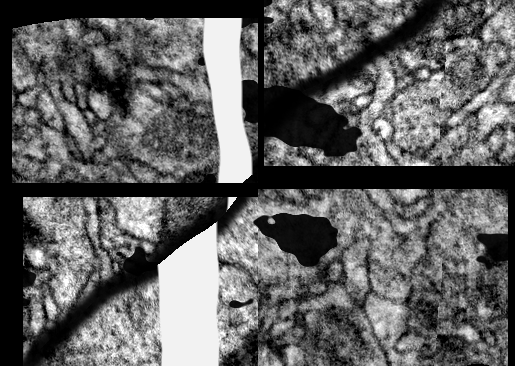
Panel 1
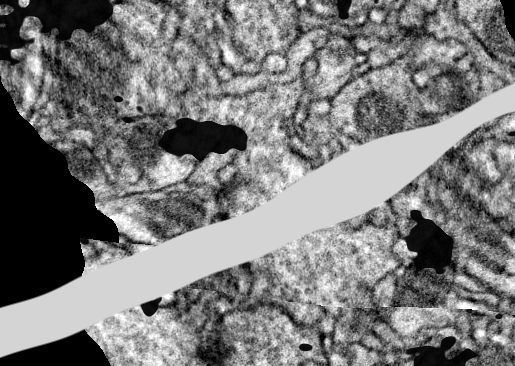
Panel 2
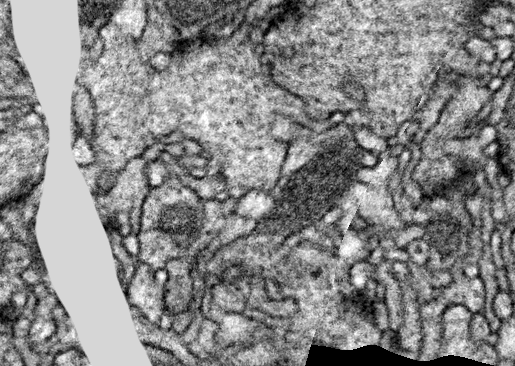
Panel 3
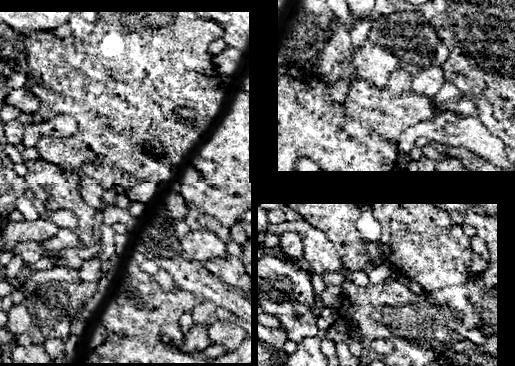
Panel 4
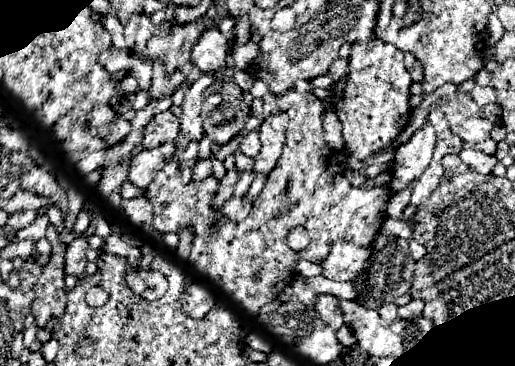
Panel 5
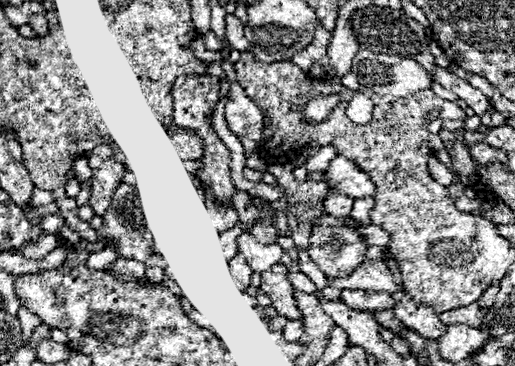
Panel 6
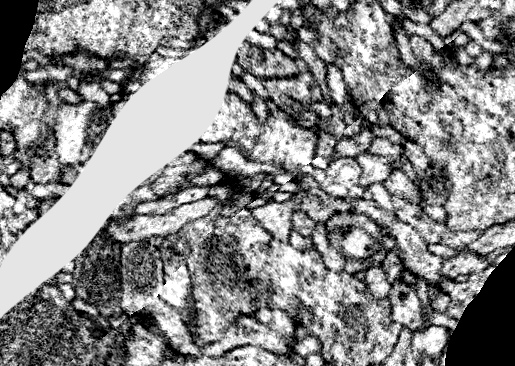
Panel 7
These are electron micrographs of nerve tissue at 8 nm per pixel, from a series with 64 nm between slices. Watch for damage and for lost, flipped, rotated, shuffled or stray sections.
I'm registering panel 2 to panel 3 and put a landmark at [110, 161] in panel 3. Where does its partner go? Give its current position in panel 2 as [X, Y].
[292, 82]

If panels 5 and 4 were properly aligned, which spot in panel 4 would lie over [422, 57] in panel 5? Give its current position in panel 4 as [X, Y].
[490, 253]

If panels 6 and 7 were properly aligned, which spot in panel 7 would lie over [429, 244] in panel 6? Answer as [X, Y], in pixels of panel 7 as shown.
[348, 309]

